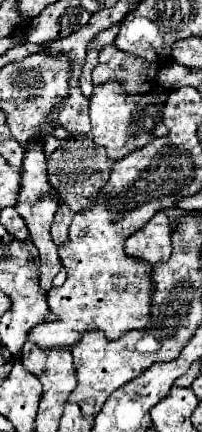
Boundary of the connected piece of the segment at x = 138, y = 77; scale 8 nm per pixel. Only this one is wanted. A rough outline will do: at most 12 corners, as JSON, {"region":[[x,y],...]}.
{"region":[[113,44],[99,52],[93,84],[123,82],[127,94],[155,86],[157,66]]}

